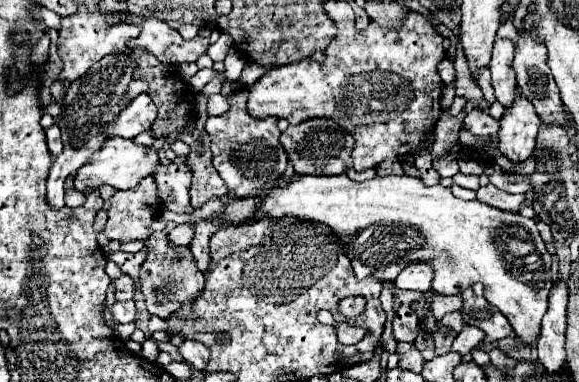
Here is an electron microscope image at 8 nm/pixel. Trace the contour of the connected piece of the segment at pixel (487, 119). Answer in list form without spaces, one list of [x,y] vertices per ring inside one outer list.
[[[475,108],[473,112],[469,112],[465,116],[463,128],[469,130],[471,134],[475,134],[475,136],[491,136],[491,134],[499,132],[499,122],[495,118],[491,118],[487,110]]]

